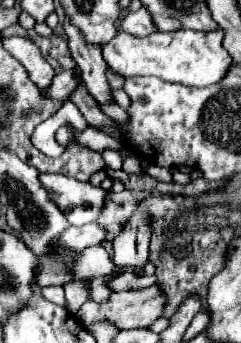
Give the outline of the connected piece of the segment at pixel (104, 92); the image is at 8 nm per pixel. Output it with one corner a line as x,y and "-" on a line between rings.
63,19
63,29
69,41
69,51
71,57
75,59
77,67
81,69
81,77
83,83
87,85
89,93
95,97
97,103
107,103
111,101
111,89
109,89
109,81
105,77
105,61
101,57
101,47
87,43
83,39
83,33
79,31
79,27
75,27
71,23
71,19

